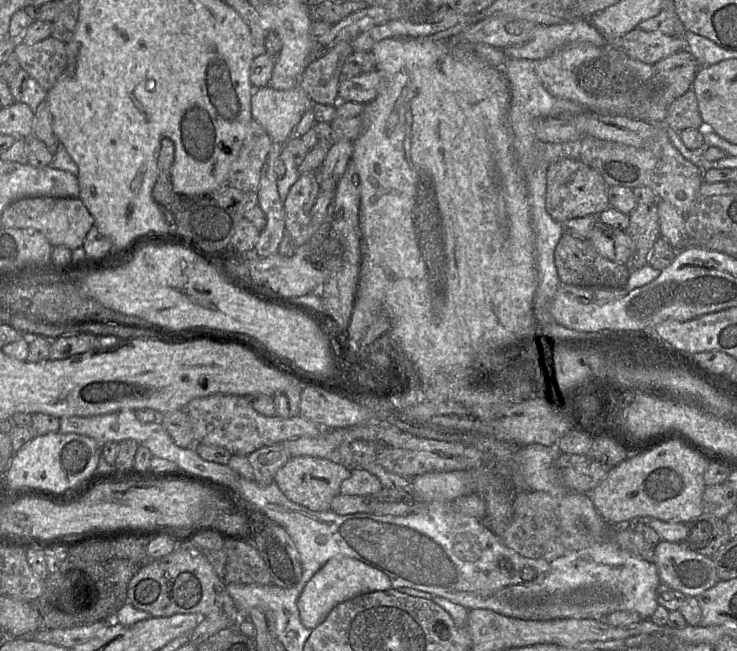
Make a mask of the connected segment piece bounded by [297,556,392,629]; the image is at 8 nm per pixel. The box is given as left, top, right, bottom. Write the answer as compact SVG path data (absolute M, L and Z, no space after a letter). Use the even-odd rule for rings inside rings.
M333 557L304 586L297 600L299 619L304 627L314 629L325 620L336 605L362 594L391 588L389 577L382 571L353 558Z

